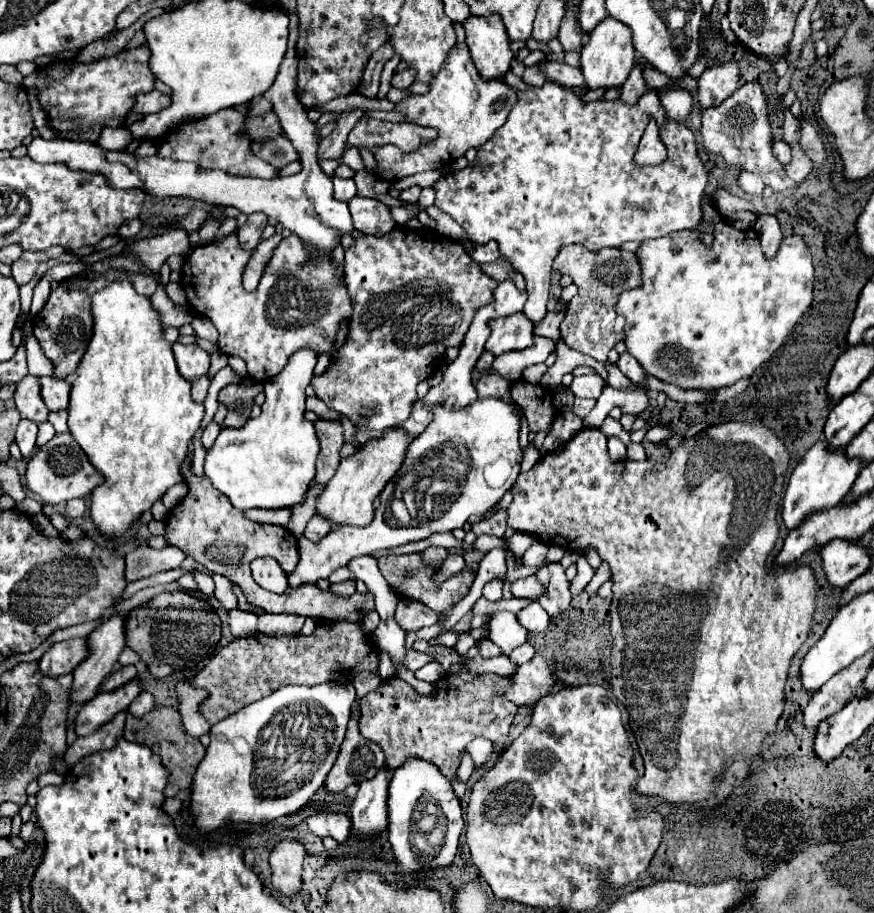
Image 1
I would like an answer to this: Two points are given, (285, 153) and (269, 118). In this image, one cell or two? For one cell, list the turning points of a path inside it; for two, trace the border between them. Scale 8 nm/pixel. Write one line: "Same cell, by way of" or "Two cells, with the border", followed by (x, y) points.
Two cells, with the border (252, 143), (256, 141), (262, 142), (280, 136)

